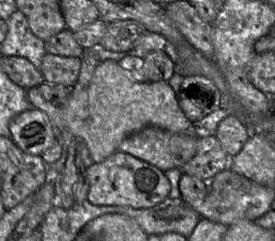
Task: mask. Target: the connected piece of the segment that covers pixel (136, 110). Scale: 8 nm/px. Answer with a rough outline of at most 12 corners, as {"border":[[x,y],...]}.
{"border":[[112,59],[60,108],[95,163],[148,125],[198,135],[168,81]]}

